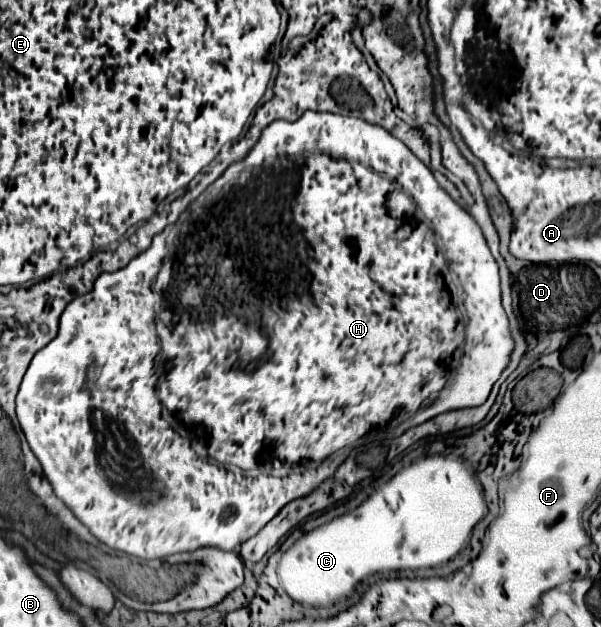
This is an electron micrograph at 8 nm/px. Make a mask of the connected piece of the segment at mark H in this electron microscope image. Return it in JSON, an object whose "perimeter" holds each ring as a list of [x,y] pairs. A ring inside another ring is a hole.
{"perimeter":[[[306,111],[300,119],[296,119],[292,123],[284,121],[284,119],[272,121],[262,131],[258,143],[252,147],[252,151],[248,153],[248,157],[244,161],[248,167],[240,167],[240,163],[234,163],[216,181],[216,187],[220,187],[220,189],[216,189],[216,195],[214,195],[214,187],[210,191],[204,191],[196,201],[192,201],[192,205],[178,219],[178,223],[168,227],[168,237],[170,237],[168,245],[166,245],[166,231],[162,231],[160,235],[156,235],[152,239],[152,245],[148,247],[148,251],[142,251],[140,255],[136,255],[128,263],[128,267],[124,267],[116,273],[100,275],[94,283],[94,289],[88,295],[76,297],[72,303],[68,303],[68,307],[64,309],[64,313],[60,317],[60,327],[58,327],[56,339],[52,339],[46,347],[42,347],[34,355],[34,359],[20,383],[20,389],[16,395],[16,415],[18,415],[20,427],[26,435],[30,449],[34,451],[34,455],[38,457],[38,461],[44,469],[46,479],[50,481],[54,493],[90,529],[90,533],[114,551],[122,551],[122,553],[142,557],[142,559],[164,559],[166,555],[180,553],[180,551],[194,551],[194,549],[206,547],[206,545],[216,545],[220,549],[238,547],[238,543],[256,535],[258,529],[262,525],[266,525],[288,501],[308,495],[322,481],[322,477],[332,473],[332,469],[318,471],[318,465],[322,463],[322,459],[326,459],[334,451],[354,443],[356,439],[366,435],[370,429],[374,429],[378,425],[386,425],[402,409],[406,413],[412,413],[422,407],[420,411],[416,411],[412,415],[412,425],[418,425],[418,423],[424,423],[444,411],[482,405],[486,401],[494,381],[500,377],[502,369],[506,367],[510,351],[514,347],[514,341],[512,341],[510,329],[508,329],[508,317],[500,305],[498,265],[484,241],[484,235],[482,235],[478,223],[458,203],[452,201],[452,197],[436,183],[430,169],[402,141],[394,139],[388,131],[384,131],[382,127],[370,125],[358,117]],[[346,159],[356,161],[356,163],[348,163]],[[444,247],[446,247],[448,259],[444,255]],[[154,281],[156,281],[154,293],[158,291],[158,307],[160,307],[156,327],[154,327],[156,311],[154,311],[154,293],[152,293]],[[464,309],[468,311],[468,331],[464,331],[464,325],[466,325]],[[462,341],[464,341],[464,363],[460,363],[460,371],[456,371],[456,375],[452,375],[452,379],[448,379],[452,373],[452,365],[454,365],[452,363],[454,351],[458,349],[458,345]],[[428,383],[430,383],[430,389],[426,393],[424,387]],[[160,403],[164,403],[172,413],[176,413],[182,419],[182,423],[192,433],[192,437],[202,443],[202,447],[204,447],[202,451],[210,459],[206,455],[198,455],[190,447],[190,443],[184,437],[180,437],[170,427],[168,421],[162,419]],[[134,455],[142,459],[144,471],[152,477],[150,489],[138,489],[138,487],[126,489],[126,487],[114,485],[102,467],[102,457],[108,457],[108,459],[110,457],[114,457],[114,459],[128,457],[128,461],[130,461]],[[224,463],[236,465],[242,471],[256,469],[258,477],[252,479],[252,477],[244,477],[242,473],[234,473],[234,471],[226,469]]]}

